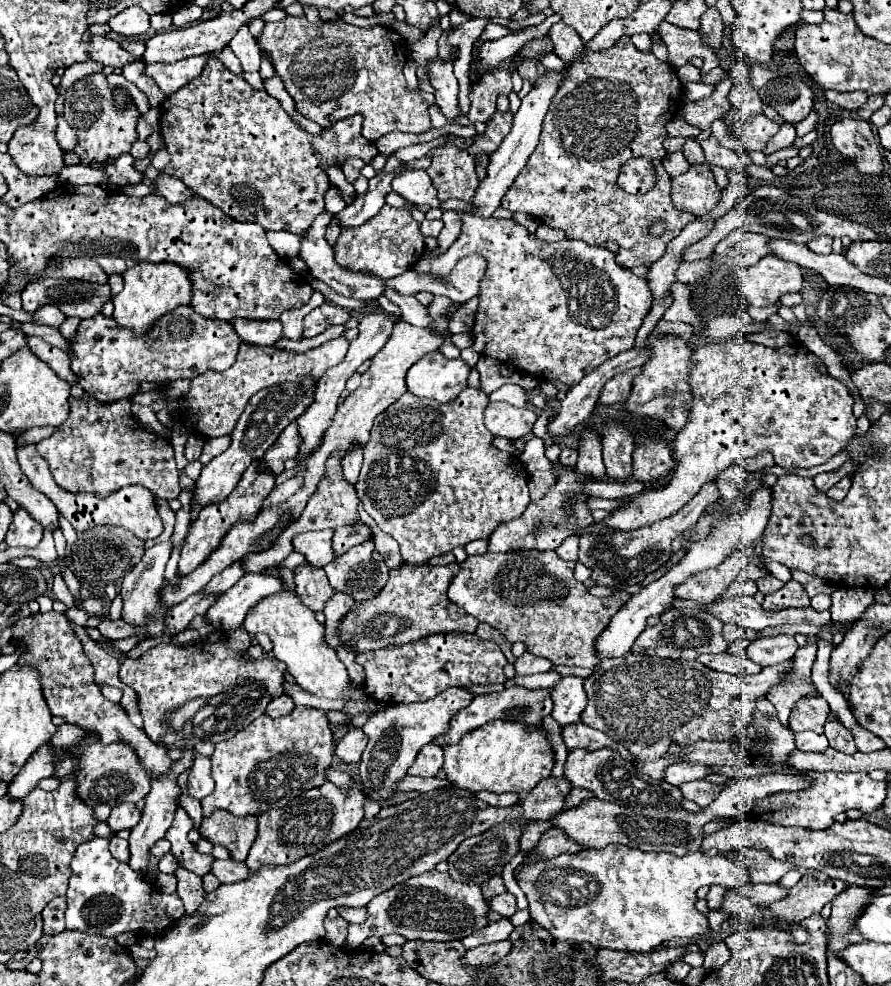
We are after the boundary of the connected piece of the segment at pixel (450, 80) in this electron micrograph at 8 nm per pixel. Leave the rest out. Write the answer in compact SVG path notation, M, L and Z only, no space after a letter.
M436 59L428 67L430 83L436 89L436 105L440 107L440 113L446 117L448 123L456 123L460 117L458 107L458 79L452 71L452 61Z

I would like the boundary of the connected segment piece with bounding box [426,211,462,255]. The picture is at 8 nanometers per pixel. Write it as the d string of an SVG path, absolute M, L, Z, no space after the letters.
M444 211L444 229L438 235L438 249L434 251L426 251L426 255L442 255L448 251L448 247L456 241L456 237L460 235L460 211Z

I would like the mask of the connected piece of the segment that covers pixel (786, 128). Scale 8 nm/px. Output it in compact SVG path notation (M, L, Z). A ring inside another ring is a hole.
M784 123L782 125L782 131L778 131L778 135L774 135L774 139L770 139L770 143L764 147L764 155L770 155L774 151L780 151L784 147L790 147L796 139L796 131L794 131L794 125L788 125Z

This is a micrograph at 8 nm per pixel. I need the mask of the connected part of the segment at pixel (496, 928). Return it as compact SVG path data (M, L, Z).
M508 919L490 923L488 927L484 927L482 931L474 931L474 935L468 935L466 939L462 939L462 945L466 949L474 949L478 945L488 945L488 943L496 943L496 941L504 941L510 937L512 933L512 923Z

